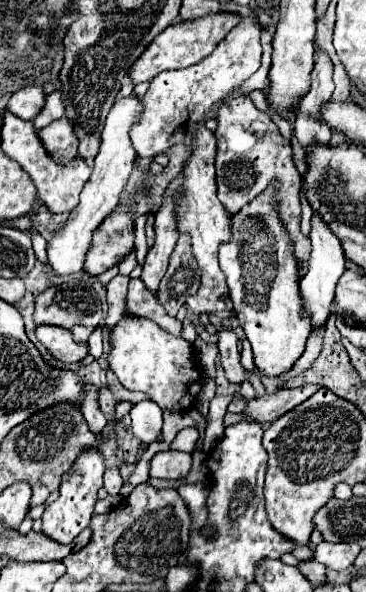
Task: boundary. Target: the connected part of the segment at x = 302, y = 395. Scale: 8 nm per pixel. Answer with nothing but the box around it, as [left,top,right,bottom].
[246,384,320,424]

